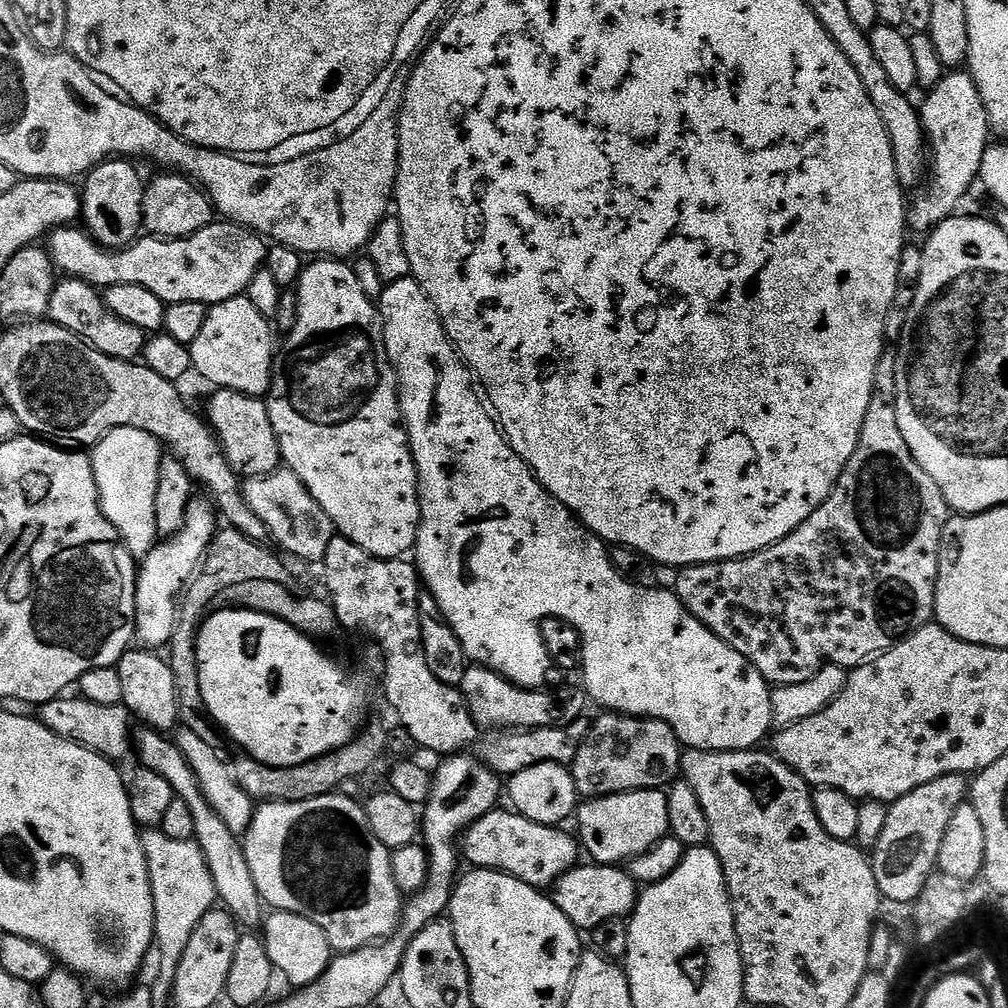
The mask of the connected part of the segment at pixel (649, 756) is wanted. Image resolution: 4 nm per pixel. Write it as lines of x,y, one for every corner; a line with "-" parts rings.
605,711
600,715
604,716
591,721
584,745
570,765
581,797
613,796
651,788
664,790
681,775
682,745
669,724
624,716
621,712

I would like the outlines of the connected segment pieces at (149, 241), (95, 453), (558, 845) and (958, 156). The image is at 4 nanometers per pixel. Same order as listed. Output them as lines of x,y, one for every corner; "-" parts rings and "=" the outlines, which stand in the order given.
213,222
183,240
148,234
119,250
103,248
87,231
69,226
56,229
47,237
46,251
52,259
52,267
65,277
85,280
97,290
119,284
146,286
146,290
158,294
165,305
202,302
211,306
243,296
250,286
250,278
265,267
268,258
265,241
257,233
231,222
=
114,428
100,437
90,455
104,517
116,527
120,541
128,547
131,556
147,556
158,540
154,522
154,494
158,494
161,441
146,434
146,430
=
515,810
500,811
488,812
463,833
462,856
469,860
472,868
493,868
544,890
555,885
562,874
577,867
582,849
573,833
571,836
563,832
565,829
560,826
530,822
=
949,71
933,88
927,89
925,96
928,97
918,111
930,153
930,179
915,193
916,201
913,204
911,201
906,216
907,227
921,234
931,232
959,209
956,207
960,199
971,190
972,183
975,185
980,179
982,154
986,154
990,143
986,106
982,106
982,94
978,94
971,72

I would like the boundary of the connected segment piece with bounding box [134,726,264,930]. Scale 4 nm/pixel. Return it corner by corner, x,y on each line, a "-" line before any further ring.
140,726
134,732
134,752
135,755
140,755
139,763
143,767
154,770
154,774
159,774
170,785
170,790
176,792
176,799
190,806
196,831
194,839
206,858
206,866
210,866
217,899
221,905
241,927
248,930
255,929
252,928
254,926
259,927
264,918
264,903
257,892
257,886
254,885
253,875
250,874
241,837
231,833
230,828
211,808
200,789
195,770
191,768
181,750
178,750
175,741
154,728

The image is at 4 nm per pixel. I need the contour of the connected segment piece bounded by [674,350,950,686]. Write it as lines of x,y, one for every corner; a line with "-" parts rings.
886,350
878,362
878,370
874,374
874,390
870,398
870,406
866,406
866,418
862,422
862,434
858,438
858,446
846,462
838,482
832,487
832,492
824,499
822,506
802,522
786,538
778,543
755,552
749,556
739,556
736,560
719,560
716,564
695,564
692,568
683,569
678,578
676,597
684,603
684,609
698,622
702,622
713,634
723,642
729,644
738,654
742,654
750,663
764,675
769,685
797,684
806,682
818,674
818,670
825,664
833,664
845,670
860,667
868,663
874,656
890,651
901,640
905,640
912,632
917,632
933,619
936,610
936,580
940,565
940,543
944,527
950,519
948,503
942,498
942,490
934,486
934,478
918,466
916,459
910,454
910,446
906,446
906,438
902,438
902,430
898,430
898,382
896,381
896,352

